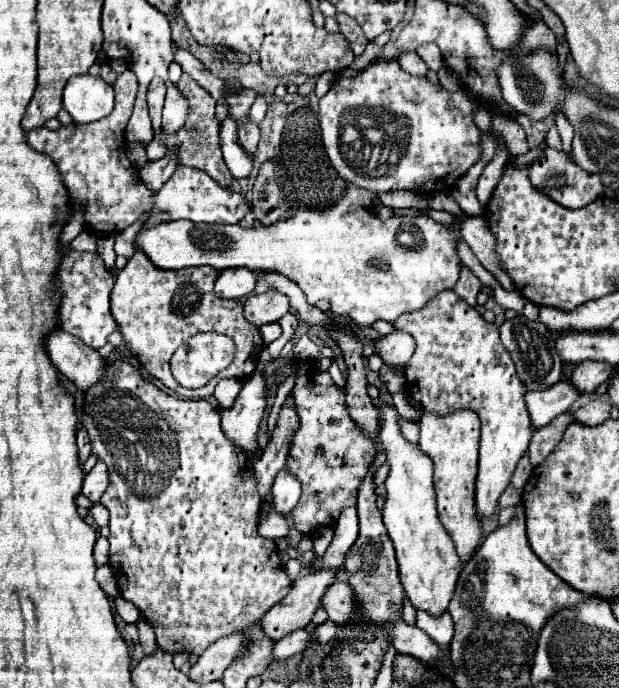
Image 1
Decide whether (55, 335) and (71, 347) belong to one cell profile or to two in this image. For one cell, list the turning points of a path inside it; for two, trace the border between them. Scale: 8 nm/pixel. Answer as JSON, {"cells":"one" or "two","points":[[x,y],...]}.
{"cells":"one","points":[[61,346]]}

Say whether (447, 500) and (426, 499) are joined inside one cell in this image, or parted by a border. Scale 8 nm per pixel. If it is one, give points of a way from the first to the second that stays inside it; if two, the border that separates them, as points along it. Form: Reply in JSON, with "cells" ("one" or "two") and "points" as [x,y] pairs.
{"cells":"two","points":[[433,460],[433,481],[434,490],[437,496],[438,518],[439,521],[442,523],[443,529],[446,529],[446,532],[451,536],[451,540]]}

